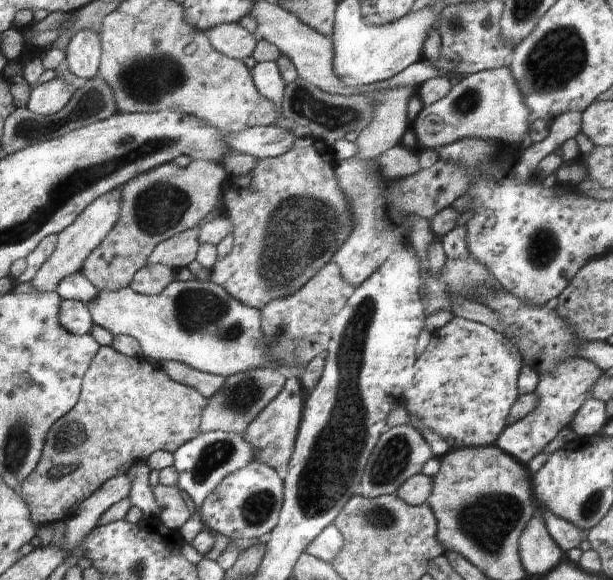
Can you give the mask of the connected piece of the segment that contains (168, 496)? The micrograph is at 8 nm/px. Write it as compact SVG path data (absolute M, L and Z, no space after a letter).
M159 482L152 488L154 498L157 500L160 513L161 523L167 529L180 529L189 519L190 511L178 486L165 486Z

